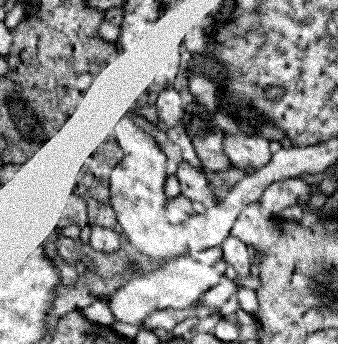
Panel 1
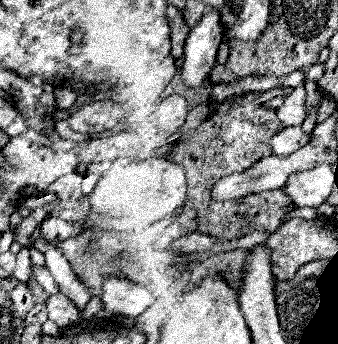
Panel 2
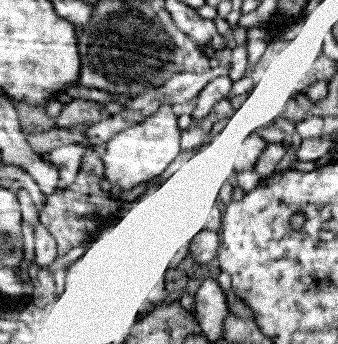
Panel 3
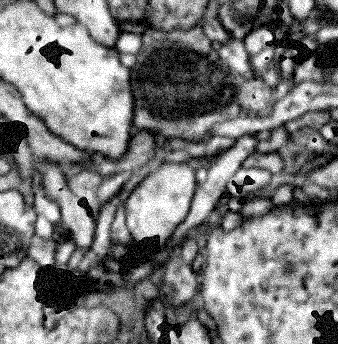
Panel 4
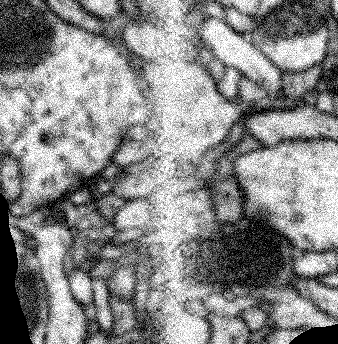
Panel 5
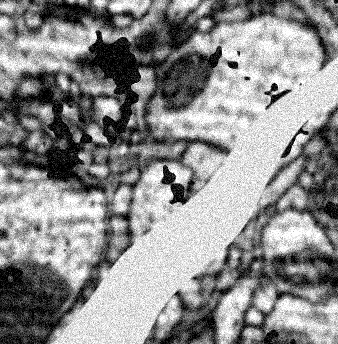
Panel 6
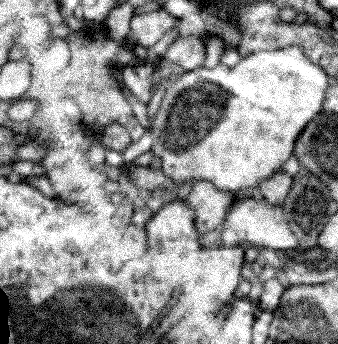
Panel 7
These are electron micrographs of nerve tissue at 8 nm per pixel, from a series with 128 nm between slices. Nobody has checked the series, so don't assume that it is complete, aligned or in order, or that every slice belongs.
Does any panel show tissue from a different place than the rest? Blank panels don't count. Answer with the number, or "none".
none

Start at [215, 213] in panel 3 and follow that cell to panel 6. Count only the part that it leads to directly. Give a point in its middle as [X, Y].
[121, 241]

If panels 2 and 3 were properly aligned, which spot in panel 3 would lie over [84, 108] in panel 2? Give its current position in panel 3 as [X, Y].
[260, 169]

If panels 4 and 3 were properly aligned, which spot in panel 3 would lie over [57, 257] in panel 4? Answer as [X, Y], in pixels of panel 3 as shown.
[71, 246]

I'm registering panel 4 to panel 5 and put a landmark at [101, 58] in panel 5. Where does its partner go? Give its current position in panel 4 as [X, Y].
[227, 303]

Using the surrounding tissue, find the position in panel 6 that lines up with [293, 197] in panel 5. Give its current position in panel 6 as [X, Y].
[218, 75]

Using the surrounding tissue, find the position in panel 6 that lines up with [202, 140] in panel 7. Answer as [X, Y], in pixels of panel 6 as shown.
[185, 111]

